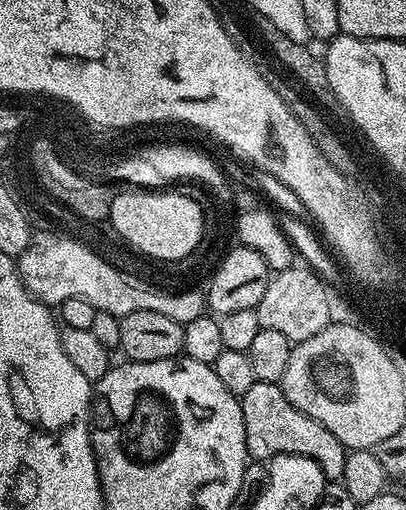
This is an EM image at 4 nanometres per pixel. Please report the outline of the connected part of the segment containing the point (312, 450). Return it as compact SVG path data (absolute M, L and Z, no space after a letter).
M255 382L249 393L241 396L241 413L245 421L245 445L252 460L269 461L278 455L300 455L317 461L328 481L342 480L348 448L343 447L321 421L313 421L313 417L292 405L279 383Z

